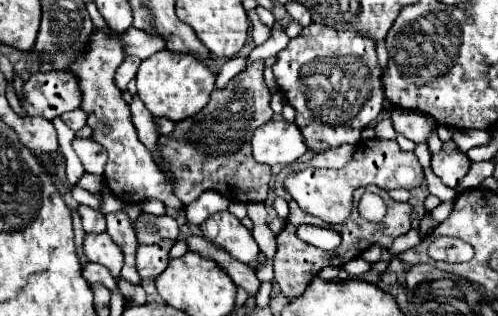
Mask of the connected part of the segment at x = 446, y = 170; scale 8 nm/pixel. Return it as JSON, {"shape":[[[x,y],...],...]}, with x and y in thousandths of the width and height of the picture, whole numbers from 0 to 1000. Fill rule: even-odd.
{"shape":[[[896,446],[880,484],[867,491],[867,541],[900,585],[920,592],[944,535],[944,503],[920,472],[912,446]]]}

